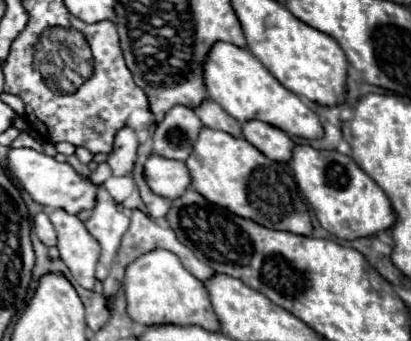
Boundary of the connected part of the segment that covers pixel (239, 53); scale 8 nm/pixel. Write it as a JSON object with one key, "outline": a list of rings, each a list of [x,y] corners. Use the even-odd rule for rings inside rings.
{"outline":[[[215,42],[205,58],[203,80],[207,96],[237,122],[263,120],[291,136],[301,136],[307,140],[323,136],[317,112],[311,106],[307,106],[307,102],[301,100],[297,94],[281,86],[273,78],[273,74],[247,48],[239,48],[231,42]]]}

